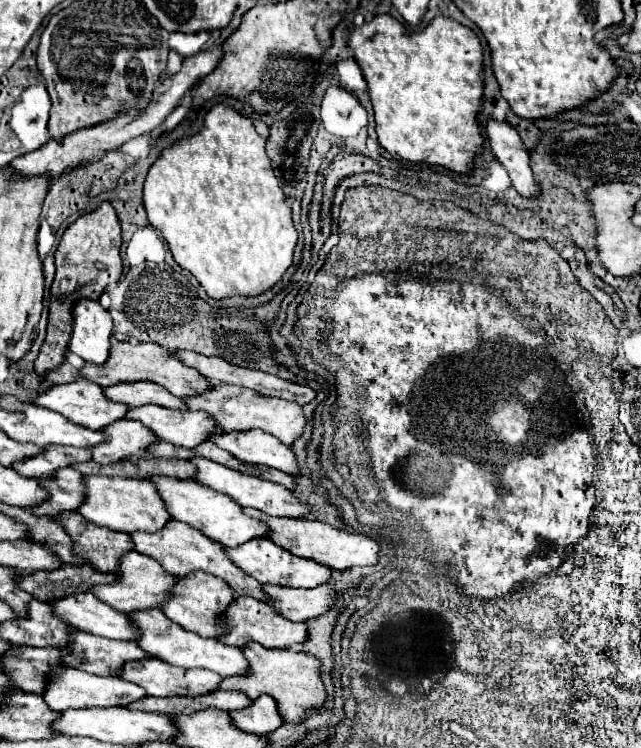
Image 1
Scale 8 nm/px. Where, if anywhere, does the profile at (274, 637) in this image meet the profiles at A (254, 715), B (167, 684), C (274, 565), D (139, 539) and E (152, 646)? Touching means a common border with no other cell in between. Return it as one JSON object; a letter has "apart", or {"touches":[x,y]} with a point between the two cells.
{"A":"apart","B":"apart","C":"apart","D":{"touches":[251,596]},"E":{"touches":[228,644]}}

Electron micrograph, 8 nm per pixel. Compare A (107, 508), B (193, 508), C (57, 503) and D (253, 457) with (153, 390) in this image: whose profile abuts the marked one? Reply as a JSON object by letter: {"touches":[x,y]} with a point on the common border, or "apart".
{"A":"apart","B":"apart","C":"apart","D":"apart"}

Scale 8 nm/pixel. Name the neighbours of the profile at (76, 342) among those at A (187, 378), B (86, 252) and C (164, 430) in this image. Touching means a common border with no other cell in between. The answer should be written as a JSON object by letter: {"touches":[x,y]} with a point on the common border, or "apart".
{"A":{"touches":[100,363]},"B":{"touches":[85,298]},"C":"apart"}

